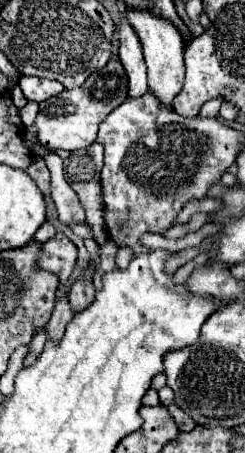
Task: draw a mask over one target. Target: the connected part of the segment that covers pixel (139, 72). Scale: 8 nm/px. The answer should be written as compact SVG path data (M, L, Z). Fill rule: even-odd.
M122 18L120 22L120 62L128 74L130 80L130 90L128 98L138 98L148 92L148 82L146 82L146 66L142 58L142 46L138 42L138 36L134 34L132 26Z

